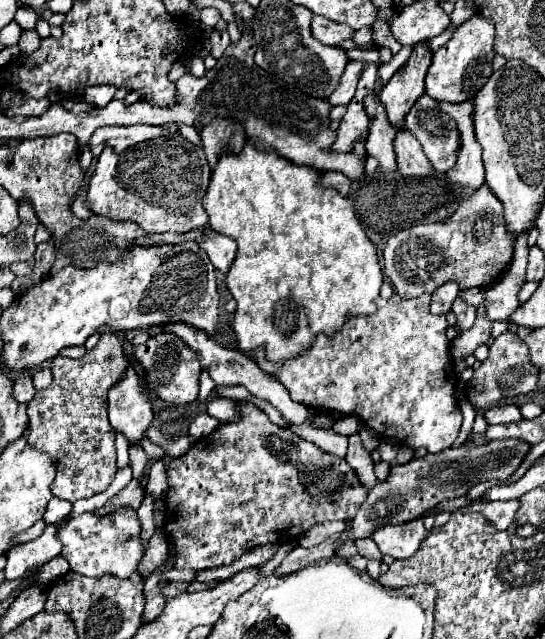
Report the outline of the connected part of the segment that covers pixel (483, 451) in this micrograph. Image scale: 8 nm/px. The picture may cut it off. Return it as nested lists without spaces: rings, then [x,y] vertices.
[[[507,438],[507,440],[493,440],[491,444],[479,446],[479,448],[457,448],[451,450],[447,448],[445,452],[439,454],[427,454],[425,458],[413,458],[407,464],[397,464],[391,462],[391,472],[385,482],[379,482],[359,508],[357,516],[351,520],[351,528],[347,528],[341,534],[333,534],[321,544],[313,548],[303,548],[295,546],[287,558],[273,570],[277,576],[287,576],[291,572],[297,572],[305,568],[311,562],[317,562],[321,558],[333,558],[337,552],[337,544],[345,542],[355,542],[357,538],[369,538],[375,528],[387,526],[387,524],[401,524],[405,520],[413,520],[417,516],[423,516],[425,510],[431,506],[437,506],[445,500],[453,500],[459,496],[465,496],[467,490],[479,482],[485,480],[505,480],[509,478],[521,464],[523,454],[529,450],[529,444],[517,438]]]

